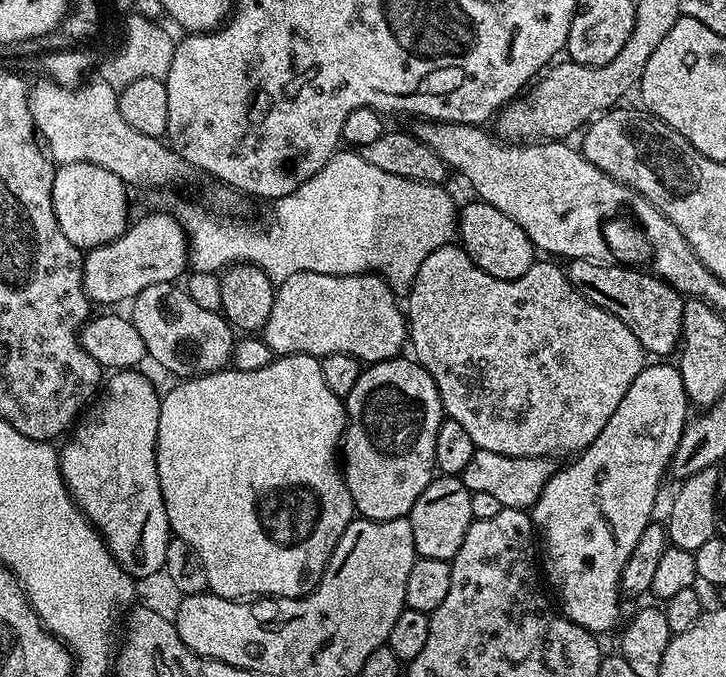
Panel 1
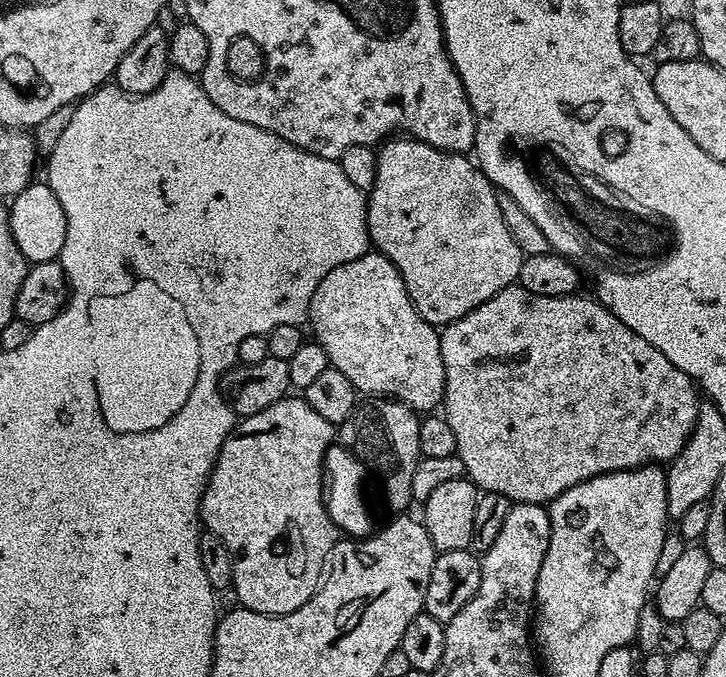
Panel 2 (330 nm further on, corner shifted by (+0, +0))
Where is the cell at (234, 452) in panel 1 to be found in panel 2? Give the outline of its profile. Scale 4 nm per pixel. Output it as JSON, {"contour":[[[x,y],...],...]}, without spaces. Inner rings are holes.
{"contour":[[[289,394],[283,400],[274,402],[274,406],[266,406],[266,410],[258,410],[258,414],[245,416],[237,423],[236,427],[232,429],[232,433],[226,438],[224,445],[220,447],[216,465],[210,474],[208,485],[202,494],[202,502],[200,503],[201,525],[207,531],[218,534],[218,538],[222,538],[222,542],[226,542],[226,546],[232,555],[232,561],[234,562],[232,588],[234,593],[236,592],[237,598],[240,599],[237,600],[239,607],[249,608],[258,614],[266,614],[267,616],[290,614],[294,610],[298,610],[298,606],[302,606],[315,594],[316,589],[322,583],[326,565],[329,563],[332,549],[335,548],[338,539],[338,529],[331,520],[326,503],[326,475],[324,468],[324,455],[334,443],[334,426],[330,422],[326,422],[326,418],[322,418],[314,410],[310,410],[308,403],[299,395],[295,395]]]}

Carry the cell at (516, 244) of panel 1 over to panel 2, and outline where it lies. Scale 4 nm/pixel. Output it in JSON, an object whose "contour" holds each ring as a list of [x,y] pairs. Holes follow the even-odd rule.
{"contour":[[[392,138],[379,145],[376,165],[378,174],[366,196],[368,238],[375,251],[394,262],[418,314],[426,322],[433,326],[454,322],[519,281],[525,255],[506,226],[497,189],[467,155],[444,152],[421,140]]]}

